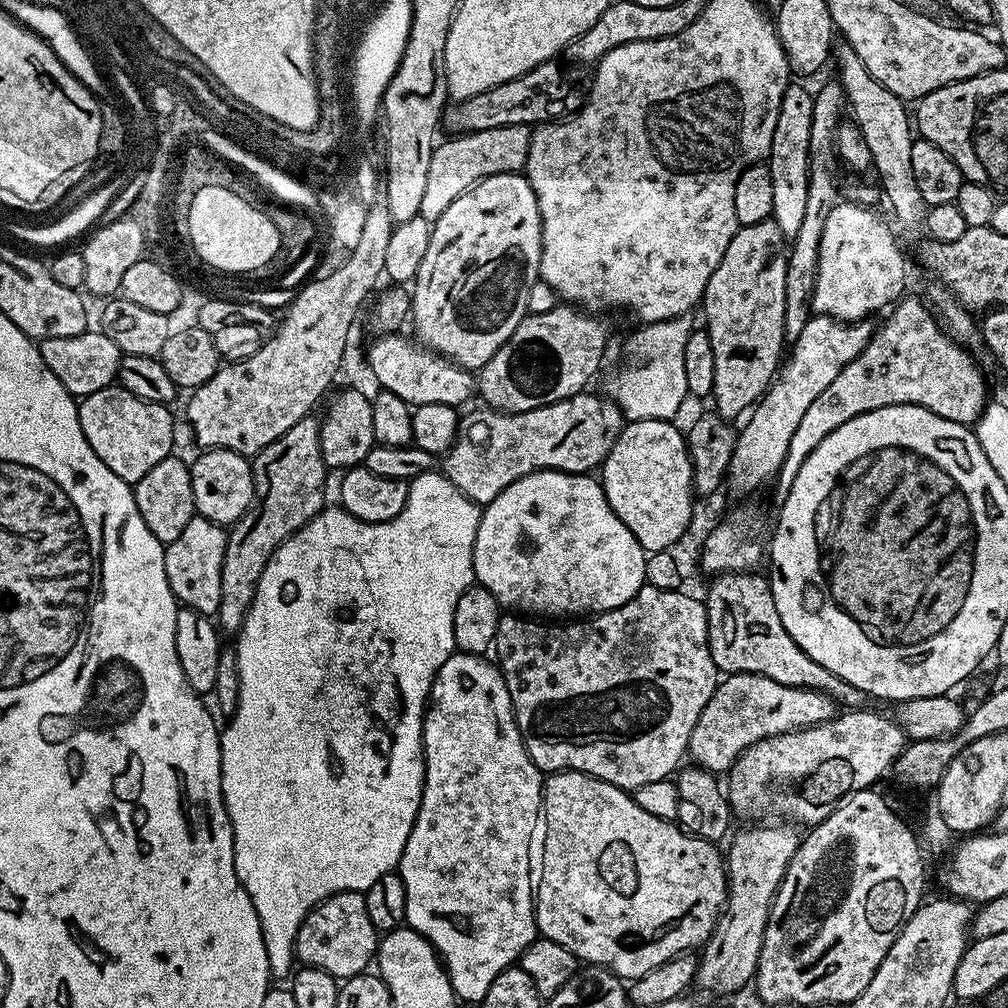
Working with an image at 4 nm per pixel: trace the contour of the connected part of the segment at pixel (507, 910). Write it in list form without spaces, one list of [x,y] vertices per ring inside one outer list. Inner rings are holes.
[[[457,651],[445,664],[440,667],[436,680],[432,684],[432,695],[428,698],[428,707],[424,714],[424,793],[422,794],[422,802],[420,803],[420,809],[416,815],[416,821],[414,826],[410,830],[410,838],[406,838],[406,850],[402,850],[402,858],[398,865],[398,873],[405,884],[406,894],[406,910],[405,921],[407,927],[414,929],[418,934],[422,934],[428,941],[432,943],[433,948],[440,953],[444,967],[448,970],[448,977],[452,983],[452,988],[456,991],[457,997],[461,1001],[469,1000],[472,1006],[479,1005],[482,998],[486,998],[486,990],[490,990],[490,982],[494,982],[494,978],[498,978],[498,974],[502,974],[502,970],[513,967],[519,961],[520,955],[530,947],[532,943],[538,938],[536,931],[536,916],[531,912],[529,908],[528,899],[528,870],[527,870],[527,847],[528,847],[528,835],[532,830],[532,824],[534,824],[534,816],[536,816],[536,803],[543,802],[543,773],[529,758],[528,752],[524,746],[524,740],[521,737],[521,732],[517,728],[516,716],[513,714],[513,704],[510,698],[509,690],[504,685],[504,678],[500,675],[500,669],[495,663],[489,662],[487,664],[484,661],[485,657],[480,654],[473,654],[470,652]]]

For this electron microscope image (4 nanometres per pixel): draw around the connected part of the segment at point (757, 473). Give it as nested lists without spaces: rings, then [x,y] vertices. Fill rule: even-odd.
[[[809,315],[806,326],[802,326],[802,334],[791,341],[790,351],[783,361],[782,367],[763,396],[751,409],[748,421],[736,434],[734,452],[730,458],[730,466],[726,477],[736,492],[752,492],[764,483],[775,481],[780,466],[786,458],[786,450],[790,448],[790,437],[798,422],[802,422],[810,402],[838,378],[845,366],[854,360],[868,344],[874,331],[871,319],[835,320],[833,316]]]

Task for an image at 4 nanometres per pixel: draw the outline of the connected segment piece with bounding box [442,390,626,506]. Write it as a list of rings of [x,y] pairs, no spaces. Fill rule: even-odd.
[[[591,391],[562,398],[550,406],[525,412],[498,412],[480,406],[477,412],[463,413],[452,447],[443,453],[443,475],[474,503],[487,506],[506,486],[531,472],[591,473],[610,454],[625,418],[611,398],[591,396]]]

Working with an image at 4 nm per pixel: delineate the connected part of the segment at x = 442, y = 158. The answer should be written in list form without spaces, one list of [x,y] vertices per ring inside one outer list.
[[[518,126],[491,127],[490,130],[463,133],[448,141],[441,141],[433,148],[429,177],[426,178],[425,193],[419,206],[420,216],[430,222],[436,221],[468,188],[478,181],[494,174],[520,172],[529,152],[531,127]]]

